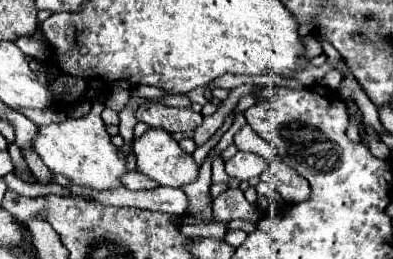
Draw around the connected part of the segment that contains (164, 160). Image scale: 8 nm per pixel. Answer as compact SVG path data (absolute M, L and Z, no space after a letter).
M149 128L145 134L133 140L133 154L135 154L135 170L149 176L151 180L159 182L161 186L179 188L183 184L189 184L197 178L199 166L195 164L191 154L185 154L179 144L173 140L171 134L167 134L163 128Z

